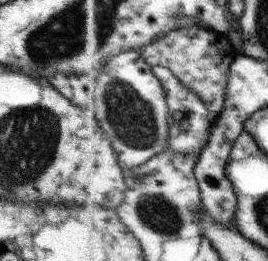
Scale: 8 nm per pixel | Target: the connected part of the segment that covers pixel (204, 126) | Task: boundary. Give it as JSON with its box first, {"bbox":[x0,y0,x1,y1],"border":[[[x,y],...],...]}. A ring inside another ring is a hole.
{"bbox":[153,66,213,153],"border":[[[153,66],[154,75],[158,76],[162,85],[165,87],[166,99],[169,103],[169,126],[170,126],[170,145],[169,149],[178,153],[197,153],[209,143],[211,137],[211,123],[213,123],[213,114],[209,106],[202,101],[196,92],[186,87],[181,79],[178,79],[173,71],[168,67]]]}

